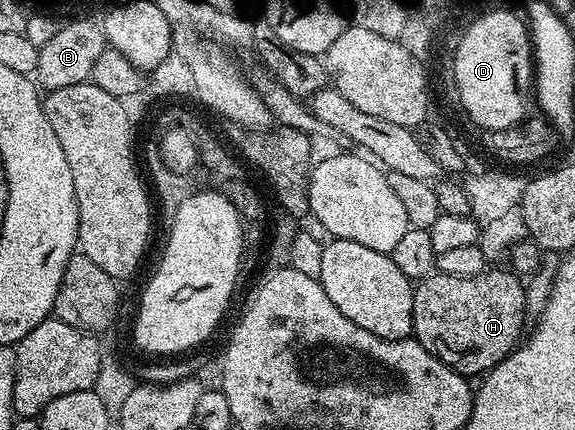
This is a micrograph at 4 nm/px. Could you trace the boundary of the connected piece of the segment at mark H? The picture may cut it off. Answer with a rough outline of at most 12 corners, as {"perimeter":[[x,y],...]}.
{"perimeter":[[511,270],[429,274],[412,336],[461,376],[502,365],[525,328]]}

